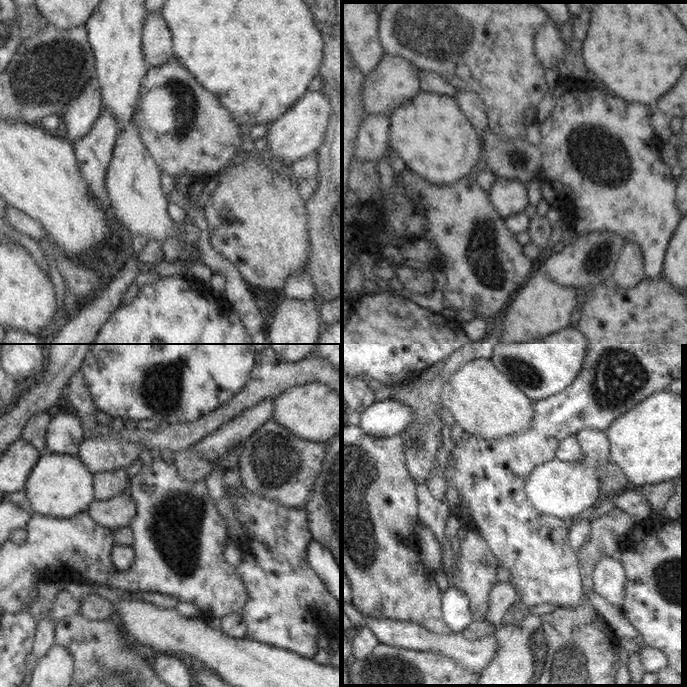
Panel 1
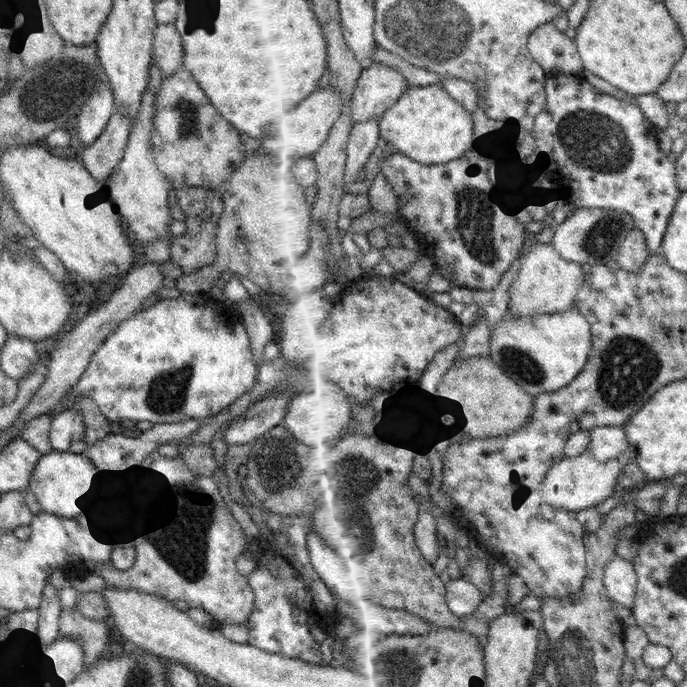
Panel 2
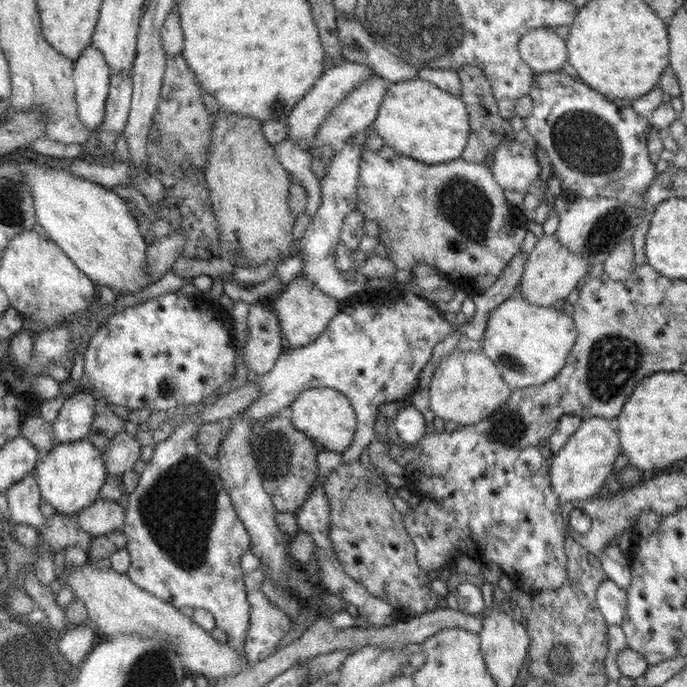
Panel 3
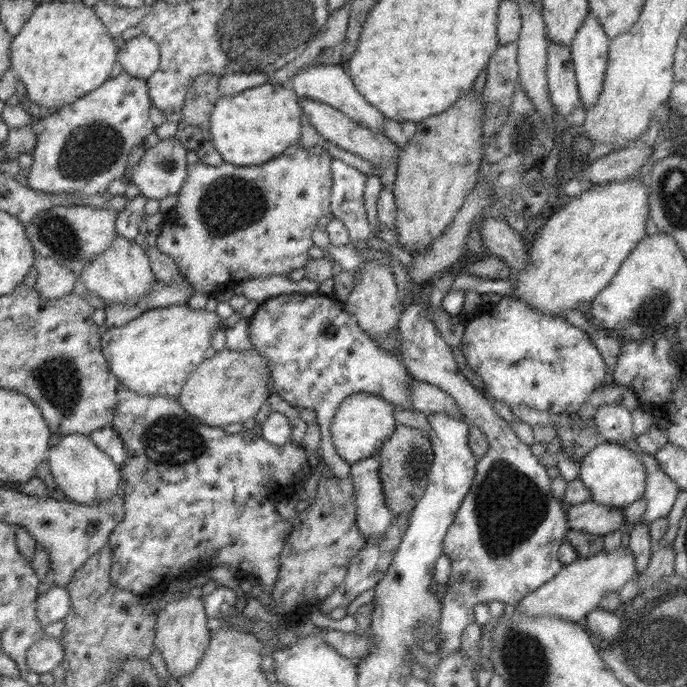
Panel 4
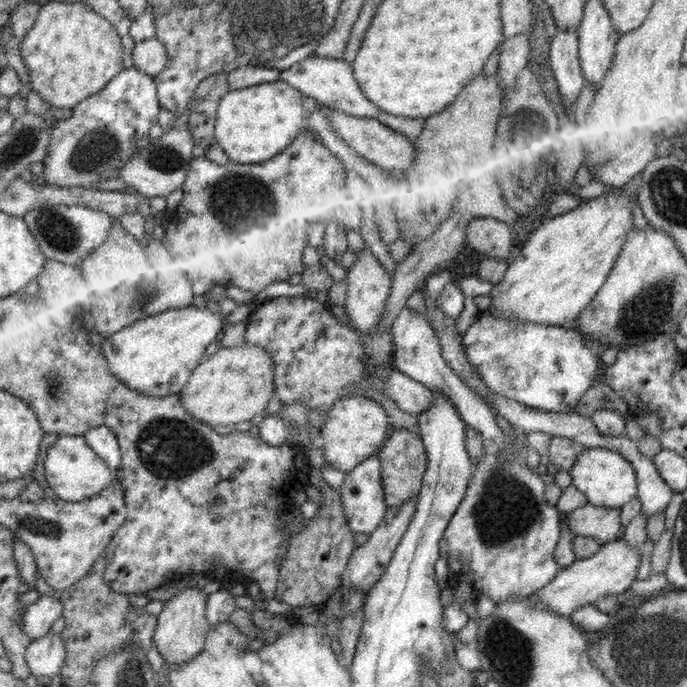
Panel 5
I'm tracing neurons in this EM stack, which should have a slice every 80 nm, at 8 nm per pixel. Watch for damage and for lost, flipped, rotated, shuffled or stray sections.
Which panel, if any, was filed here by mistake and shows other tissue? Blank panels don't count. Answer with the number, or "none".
none

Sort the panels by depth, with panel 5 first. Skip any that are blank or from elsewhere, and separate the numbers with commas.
5, 4, 3, 2, 1

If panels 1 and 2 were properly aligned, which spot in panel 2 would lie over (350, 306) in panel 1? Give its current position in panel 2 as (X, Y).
(348, 294)

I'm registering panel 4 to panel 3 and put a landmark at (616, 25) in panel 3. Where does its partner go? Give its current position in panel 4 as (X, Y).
(63, 30)

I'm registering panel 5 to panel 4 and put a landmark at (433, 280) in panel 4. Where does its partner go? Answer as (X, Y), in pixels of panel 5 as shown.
(428, 282)

